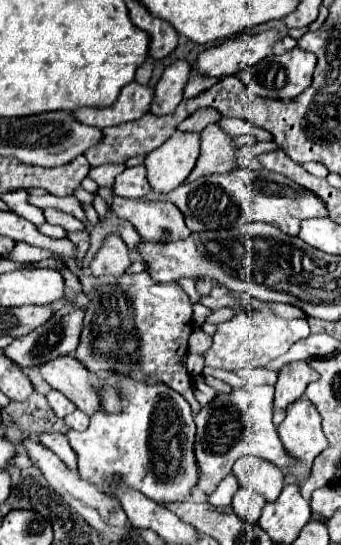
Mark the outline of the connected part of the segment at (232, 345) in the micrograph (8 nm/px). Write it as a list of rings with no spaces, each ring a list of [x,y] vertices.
[[[260,310],[258,318],[250,318],[240,312],[230,322],[218,324],[212,346],[204,352],[204,366],[222,368],[236,372],[240,368],[262,368],[270,360],[286,354],[290,346],[310,335],[310,327],[306,320],[282,320],[276,318],[270,310]]]

